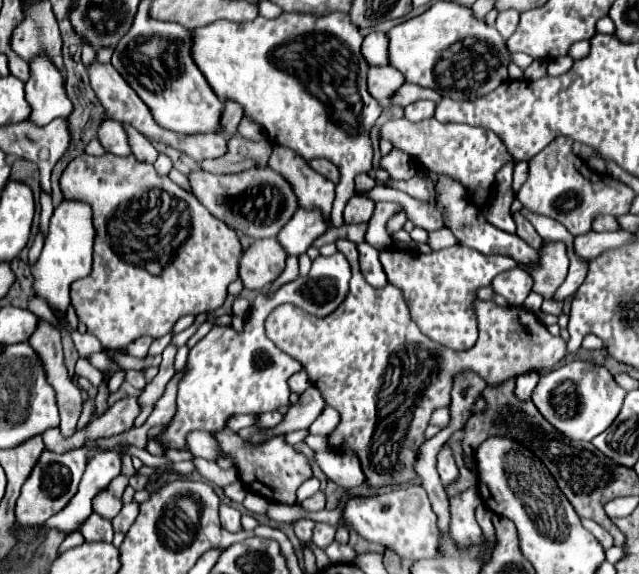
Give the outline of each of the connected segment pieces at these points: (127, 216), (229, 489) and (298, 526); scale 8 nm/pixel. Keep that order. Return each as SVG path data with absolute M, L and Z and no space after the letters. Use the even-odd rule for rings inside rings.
M87 153L73 159L63 177L61 177L61 189L65 199L79 199L87 201L93 209L93 225L97 231L95 237L95 253L93 253L93 271L89 277L77 279L71 285L71 303L75 305L79 321L87 325L87 331L95 335L103 347L107 349L121 349L129 345L131 341L139 337L163 337L167 335L175 321L183 315L199 315L203 311L213 311L223 305L227 297L227 285L237 279L237 265L241 257L241 243L233 229L229 229L223 221L213 217L191 193L181 189L177 183L173 183L169 177L159 177L153 165L137 161L133 155L129 157L117 157L113 153L105 153L103 157L91 157ZM135 219L149 219L149 223L163 223L161 237L169 237L169 243L161 243L159 249L165 249L163 255L159 251L159 257L167 257L169 263L163 263L163 269L159 275L149 273L143 265L135 265L125 261L115 247L111 245L109 227L113 227L113 221L133 225Z
M237 481L234 484L224 487L225 495L230 498L232 501L237 503L242 503L247 494L247 489L241 481Z
M297 519L297 521L293 523L295 535L299 537L299 541L301 541L301 543L305 543L305 541L309 541L309 539L311 539L313 527L315 527L315 521L311 521L311 519Z

